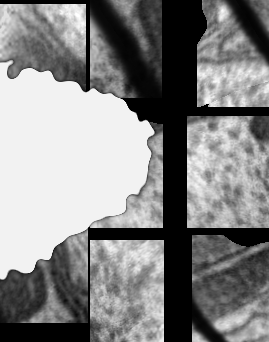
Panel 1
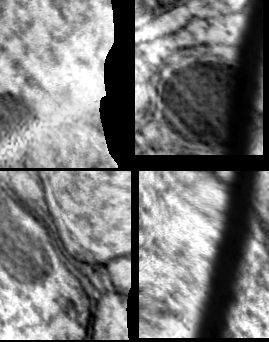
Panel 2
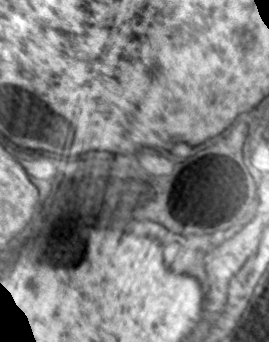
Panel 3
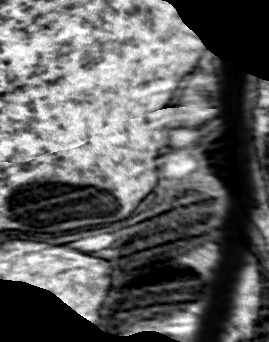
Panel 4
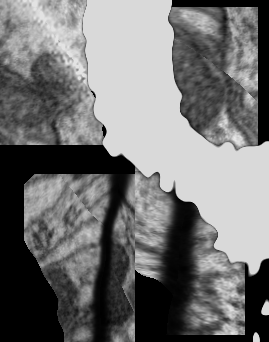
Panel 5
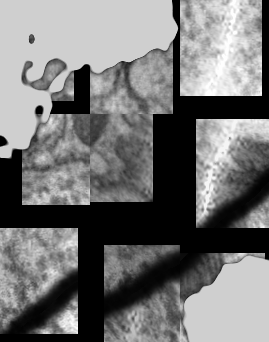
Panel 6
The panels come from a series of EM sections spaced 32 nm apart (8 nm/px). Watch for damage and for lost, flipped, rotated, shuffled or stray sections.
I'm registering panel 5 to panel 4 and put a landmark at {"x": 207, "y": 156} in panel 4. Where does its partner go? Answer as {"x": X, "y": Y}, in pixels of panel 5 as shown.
{"x": 124, "y": 321}

